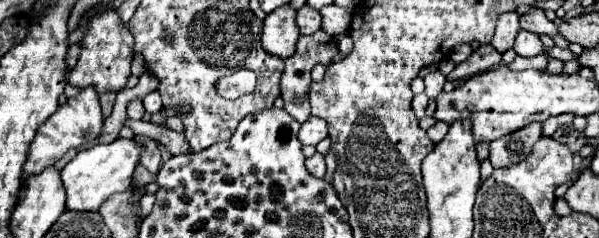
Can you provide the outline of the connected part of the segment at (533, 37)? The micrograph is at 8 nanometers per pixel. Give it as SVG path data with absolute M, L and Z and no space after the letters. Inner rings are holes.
M526 30L518 32L518 38L514 42L514 52L516 54L520 54L520 56L536 56L542 50L544 50L544 46L542 46L538 34L526 32Z

